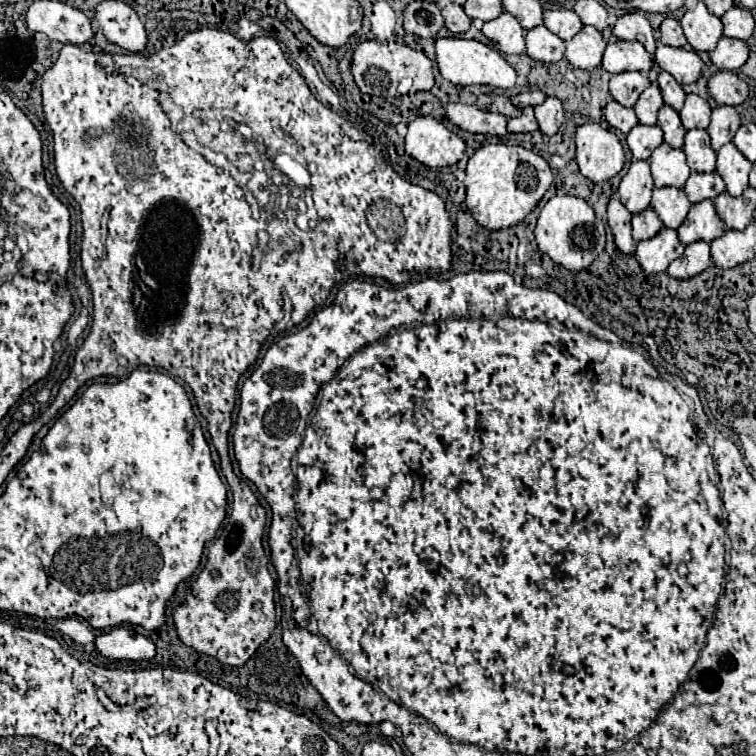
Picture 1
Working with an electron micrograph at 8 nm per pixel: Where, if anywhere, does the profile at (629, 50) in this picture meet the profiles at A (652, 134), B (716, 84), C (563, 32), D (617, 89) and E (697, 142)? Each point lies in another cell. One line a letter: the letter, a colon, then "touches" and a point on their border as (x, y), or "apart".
A: apart
B: apart
C: apart
D: touches (629, 71)
E: apart

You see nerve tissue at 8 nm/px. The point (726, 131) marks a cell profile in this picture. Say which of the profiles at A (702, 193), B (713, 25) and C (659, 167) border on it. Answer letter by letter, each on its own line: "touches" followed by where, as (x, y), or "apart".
A: apart
B: apart
C: apart

